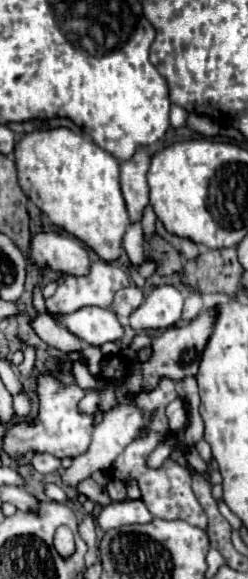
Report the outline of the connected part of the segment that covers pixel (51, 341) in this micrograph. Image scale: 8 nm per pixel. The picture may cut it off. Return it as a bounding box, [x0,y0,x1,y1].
[32,313,88,353]

